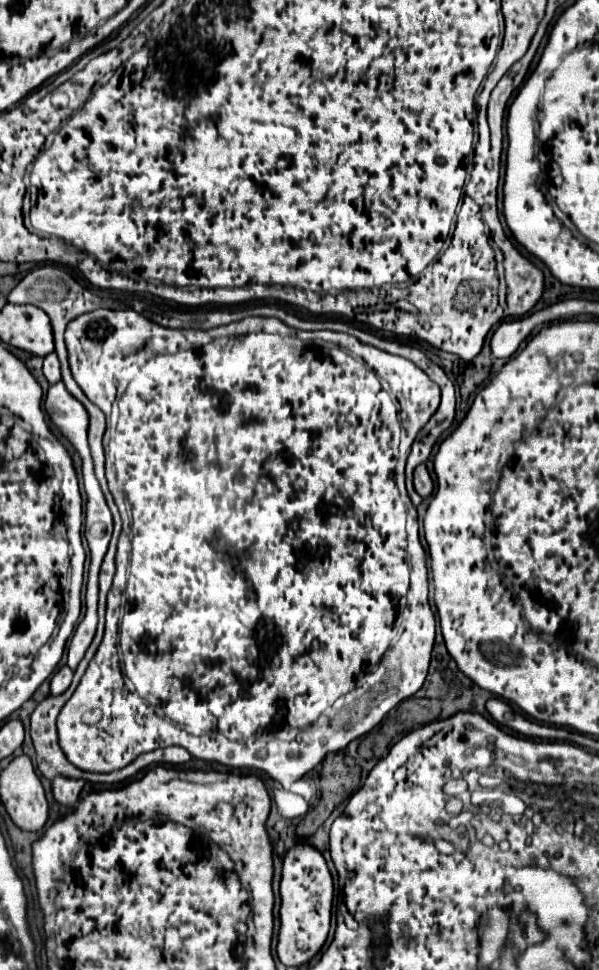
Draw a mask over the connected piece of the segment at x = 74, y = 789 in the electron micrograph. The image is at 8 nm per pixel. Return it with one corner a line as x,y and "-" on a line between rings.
57,776
57,780
53,780
55,800
61,804
67,804
67,806
77,802
81,788
83,788
83,780
75,780
75,778
67,778
67,776

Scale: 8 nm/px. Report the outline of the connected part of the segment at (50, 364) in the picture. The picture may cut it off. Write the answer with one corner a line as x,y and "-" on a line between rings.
51,352
45,356
45,364
43,364
43,374
49,380
49,384
57,384
61,380
61,370
59,370
59,360
57,354

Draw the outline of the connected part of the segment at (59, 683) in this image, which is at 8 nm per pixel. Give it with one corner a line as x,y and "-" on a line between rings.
67,664
61,666
61,668
57,670
57,674
53,676
53,680
51,680
51,694
53,694
53,696
63,694
63,692
69,688
71,678
73,678
73,670
71,670

